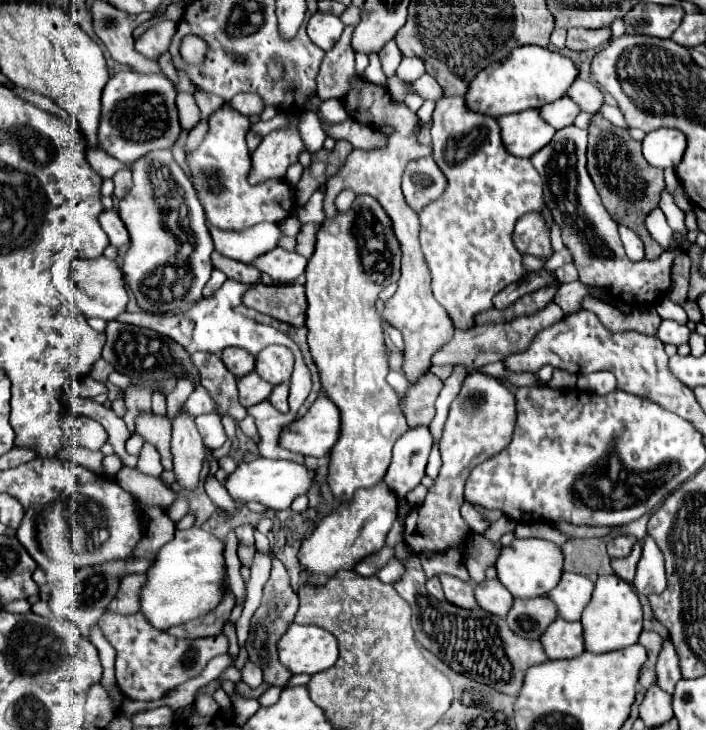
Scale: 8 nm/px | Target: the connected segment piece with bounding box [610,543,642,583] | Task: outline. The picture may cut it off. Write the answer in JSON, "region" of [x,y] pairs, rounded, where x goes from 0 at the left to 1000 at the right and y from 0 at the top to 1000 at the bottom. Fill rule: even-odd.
{"region":[[[901,744],[892,755],[890,763],[881,763],[881,766],[867,766],[867,779],[870,779],[870,788],[875,788],[878,793],[895,799],[898,793],[898,782],[901,782],[901,771],[907,766],[907,758],[909,758],[909,747]]]}

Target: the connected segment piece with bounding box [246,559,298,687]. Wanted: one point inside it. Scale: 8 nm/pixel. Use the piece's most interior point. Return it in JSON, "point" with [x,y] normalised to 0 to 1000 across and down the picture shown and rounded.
{"point":[395,827]}

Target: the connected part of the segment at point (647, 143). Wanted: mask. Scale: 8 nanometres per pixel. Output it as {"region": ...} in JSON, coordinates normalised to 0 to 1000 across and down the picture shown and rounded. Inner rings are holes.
{"region":[[[932,177],[912,188],[909,204],[924,229],[955,229],[966,221],[972,188],[960,177]]]}

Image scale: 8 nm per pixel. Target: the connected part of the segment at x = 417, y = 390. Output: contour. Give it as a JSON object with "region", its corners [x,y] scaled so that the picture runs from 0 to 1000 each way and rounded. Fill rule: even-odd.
{"region":[[[601,511],[581,525],[572,544],[567,544],[567,560],[581,585],[609,582],[615,574],[615,549],[626,533],[626,522],[615,511]]]}

